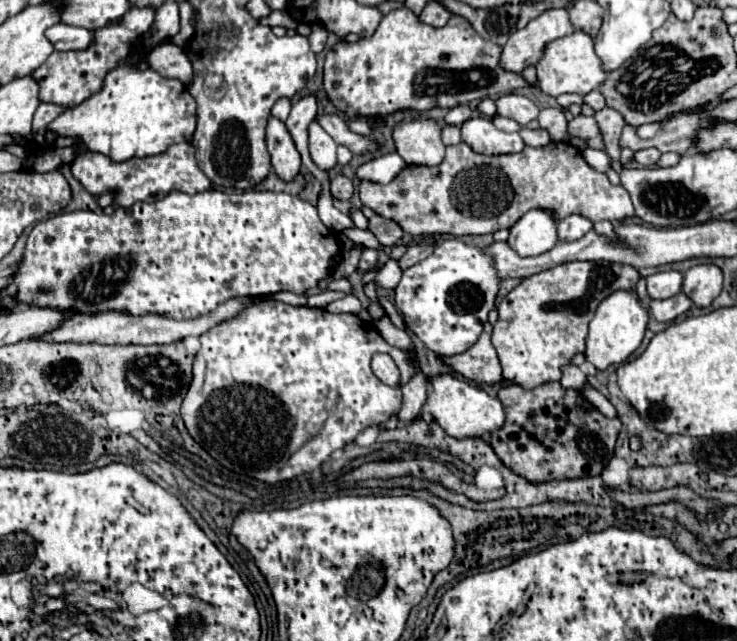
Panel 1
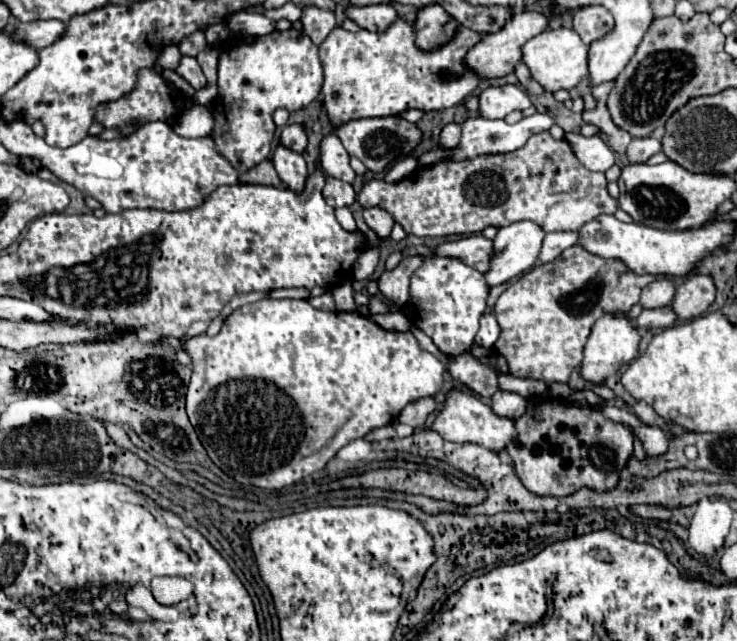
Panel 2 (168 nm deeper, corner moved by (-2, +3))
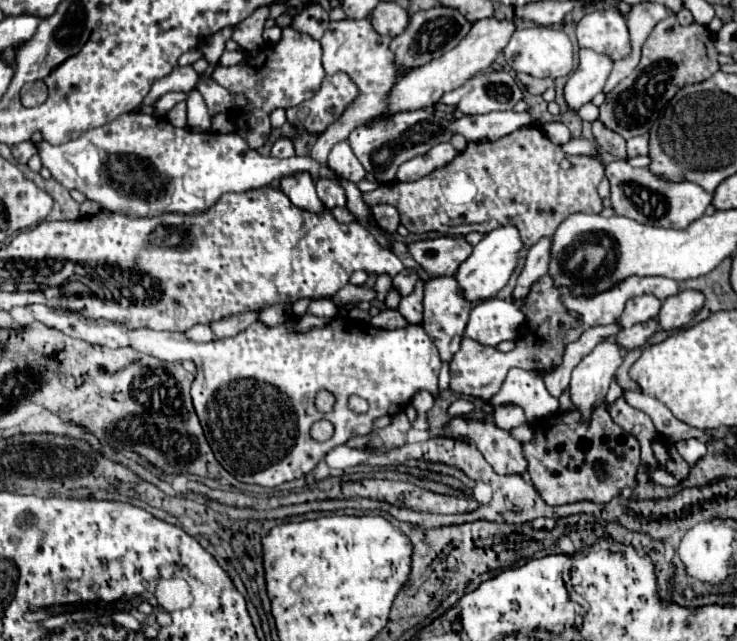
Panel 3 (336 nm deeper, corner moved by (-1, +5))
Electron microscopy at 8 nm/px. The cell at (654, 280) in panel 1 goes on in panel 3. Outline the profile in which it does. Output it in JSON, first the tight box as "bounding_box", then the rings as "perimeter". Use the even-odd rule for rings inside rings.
{"bounding_box":[620,295,662,327],"perimeter":[[[638,295],[638,297],[632,297],[628,303],[626,303],[626,309],[620,317],[620,325],[622,327],[632,327],[636,323],[642,323],[642,321],[648,321],[648,319],[654,319],[658,315],[662,307],[662,301],[654,295]]]}

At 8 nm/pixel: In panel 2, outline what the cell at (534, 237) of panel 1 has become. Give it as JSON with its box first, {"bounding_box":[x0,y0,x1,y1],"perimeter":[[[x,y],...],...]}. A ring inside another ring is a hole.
{"bounding_box":[485,221,543,287],"perimeter":[[[533,221],[499,227],[493,239],[493,261],[489,261],[489,271],[485,271],[487,285],[495,287],[529,271],[537,263],[543,237],[543,229]]]}

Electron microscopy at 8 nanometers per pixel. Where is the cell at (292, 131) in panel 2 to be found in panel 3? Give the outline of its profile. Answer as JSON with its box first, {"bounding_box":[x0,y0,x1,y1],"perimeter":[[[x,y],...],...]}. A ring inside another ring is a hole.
{"bounding_box":[272,137,294,159],"perimeter":[[[278,137],[276,143],[272,145],[272,157],[278,157],[278,159],[288,159],[288,157],[294,157],[294,143],[292,139],[288,137]]]}

